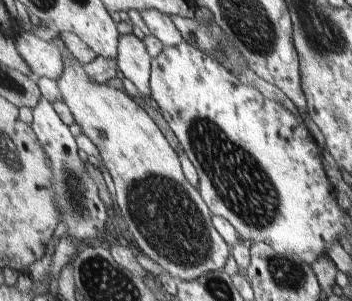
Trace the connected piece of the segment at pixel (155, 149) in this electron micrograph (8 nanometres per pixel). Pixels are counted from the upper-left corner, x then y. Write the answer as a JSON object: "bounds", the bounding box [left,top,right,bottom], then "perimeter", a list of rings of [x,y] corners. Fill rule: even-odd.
{"bounds":[56,47,231,281],"perimeter":[[[64,47],[61,51],[65,69],[56,83],[62,100],[73,112],[75,122],[81,128],[82,134],[96,146],[113,180],[116,202],[124,216],[124,221],[141,252],[150,257],[176,281],[193,281],[207,272],[222,271],[230,258],[231,247],[214,226],[214,214],[205,197],[202,196],[199,187],[195,187],[186,178],[179,154],[172,148],[168,138],[162,134],[158,124],[123,88],[95,82],[86,74],[84,63],[73,57],[68,48]]]}

